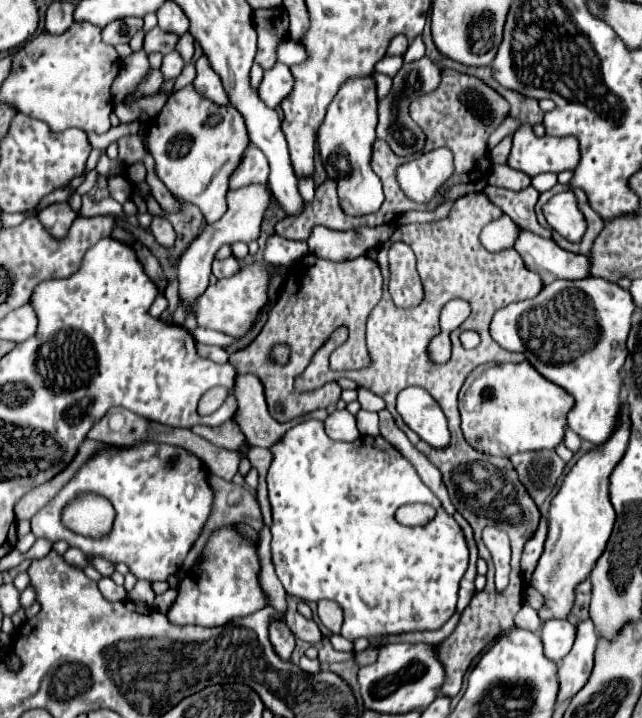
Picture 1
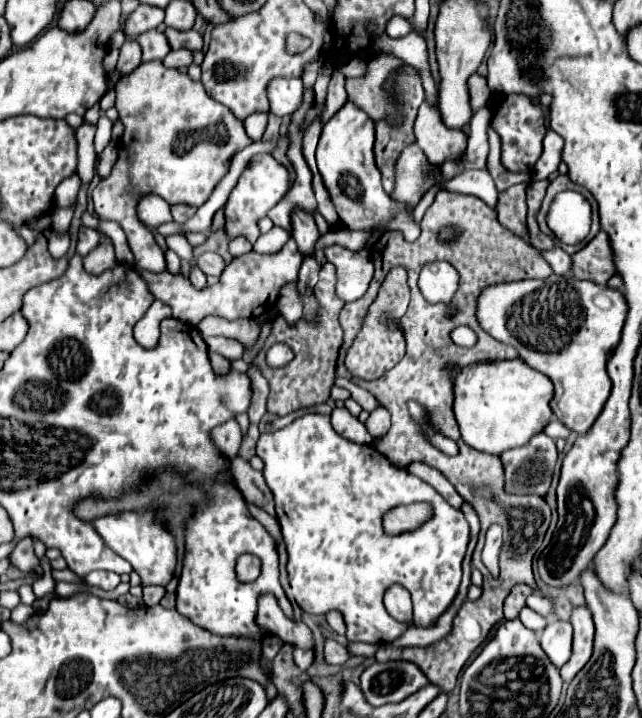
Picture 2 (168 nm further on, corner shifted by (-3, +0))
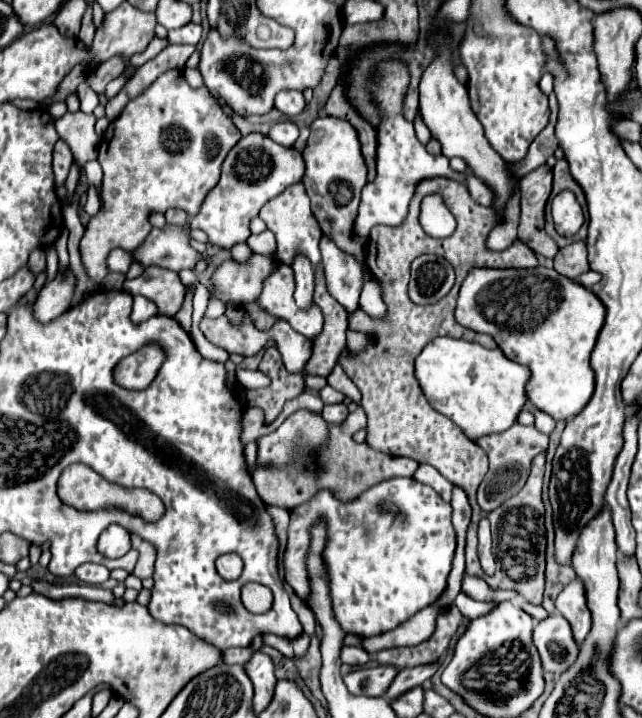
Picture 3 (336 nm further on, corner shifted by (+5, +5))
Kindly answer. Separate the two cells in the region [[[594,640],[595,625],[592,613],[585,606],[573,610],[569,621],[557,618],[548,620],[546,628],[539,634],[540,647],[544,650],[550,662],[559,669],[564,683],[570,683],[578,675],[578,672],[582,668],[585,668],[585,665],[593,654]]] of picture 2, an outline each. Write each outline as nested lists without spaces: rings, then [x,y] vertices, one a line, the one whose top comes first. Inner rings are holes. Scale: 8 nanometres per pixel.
[[[581,606],[573,610],[569,622],[573,627],[573,648],[568,663],[559,669],[564,683],[570,683],[585,668],[593,654],[595,640],[595,625],[588,607]]]
[[[557,618],[548,620],[546,628],[539,634],[540,647],[556,668],[568,663],[573,648],[573,627],[571,622]]]

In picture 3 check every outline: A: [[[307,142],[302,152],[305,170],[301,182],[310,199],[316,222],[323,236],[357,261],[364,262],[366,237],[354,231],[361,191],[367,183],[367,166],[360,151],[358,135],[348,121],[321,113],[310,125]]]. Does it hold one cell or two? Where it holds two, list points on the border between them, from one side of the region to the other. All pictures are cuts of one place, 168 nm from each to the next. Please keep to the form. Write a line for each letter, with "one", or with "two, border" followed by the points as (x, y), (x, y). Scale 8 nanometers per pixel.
A: one

